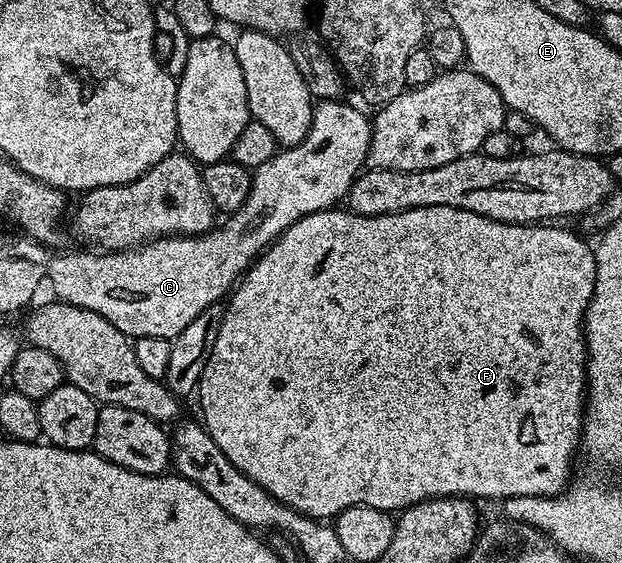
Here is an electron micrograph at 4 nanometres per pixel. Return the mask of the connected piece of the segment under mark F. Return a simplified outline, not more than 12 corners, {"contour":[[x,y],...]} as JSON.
{"contour":[[292,223],[208,435],[305,517],[567,488],[596,259]]}

